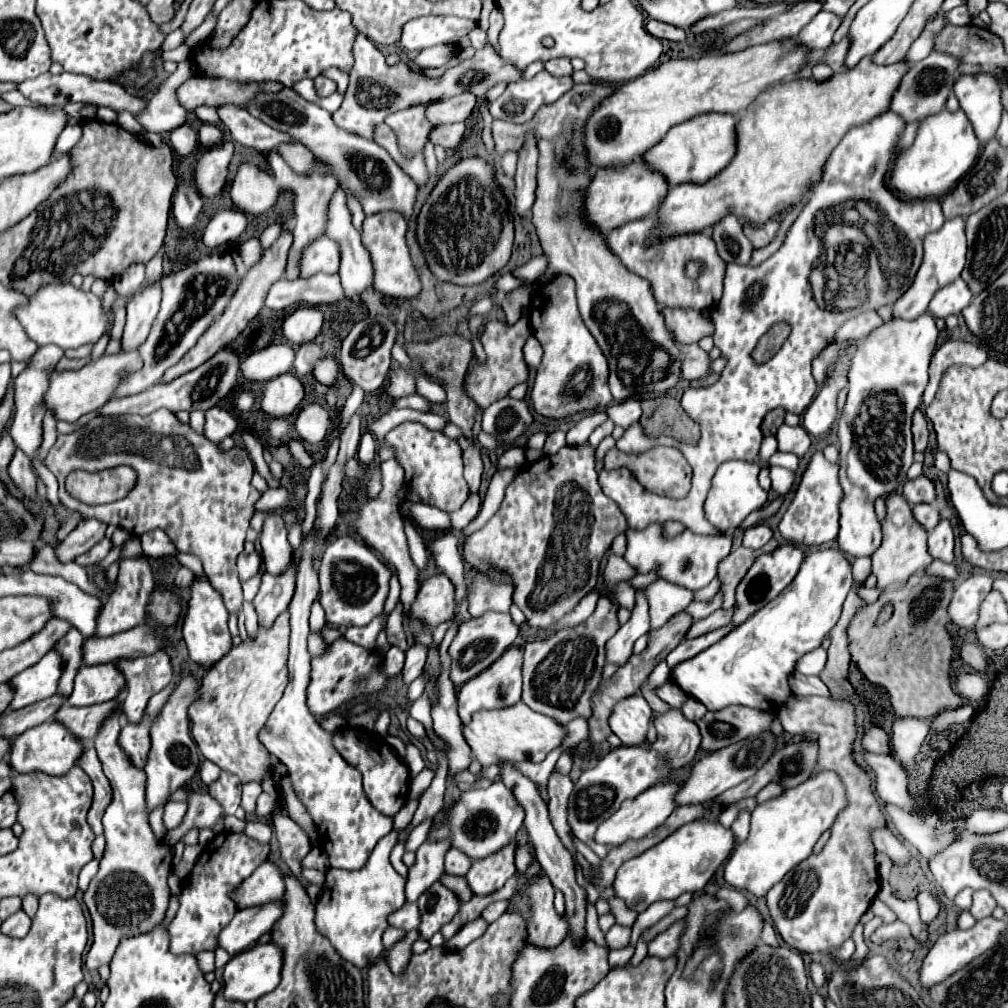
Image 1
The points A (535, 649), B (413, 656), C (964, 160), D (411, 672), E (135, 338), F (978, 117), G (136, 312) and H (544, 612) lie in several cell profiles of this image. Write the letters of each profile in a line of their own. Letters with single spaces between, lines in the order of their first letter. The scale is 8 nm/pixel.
A
B D
C
E G
F
H

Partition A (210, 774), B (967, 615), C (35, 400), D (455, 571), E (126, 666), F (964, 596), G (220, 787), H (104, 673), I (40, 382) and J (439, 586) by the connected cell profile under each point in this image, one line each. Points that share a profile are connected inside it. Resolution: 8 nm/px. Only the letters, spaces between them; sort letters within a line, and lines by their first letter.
A
B F
C I
D
E
G
H
J

